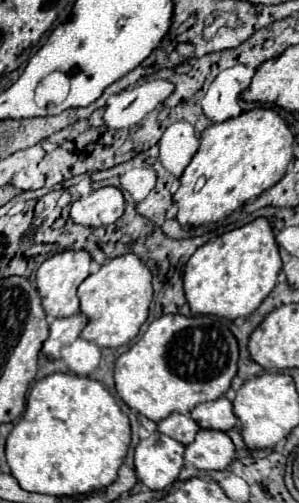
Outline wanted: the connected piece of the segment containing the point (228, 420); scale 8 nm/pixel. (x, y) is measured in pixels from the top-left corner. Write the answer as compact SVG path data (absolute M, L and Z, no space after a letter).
M226 397L196 405L190 415L202 429L230 431L238 423L234 409L232 409L232 401L226 399Z

